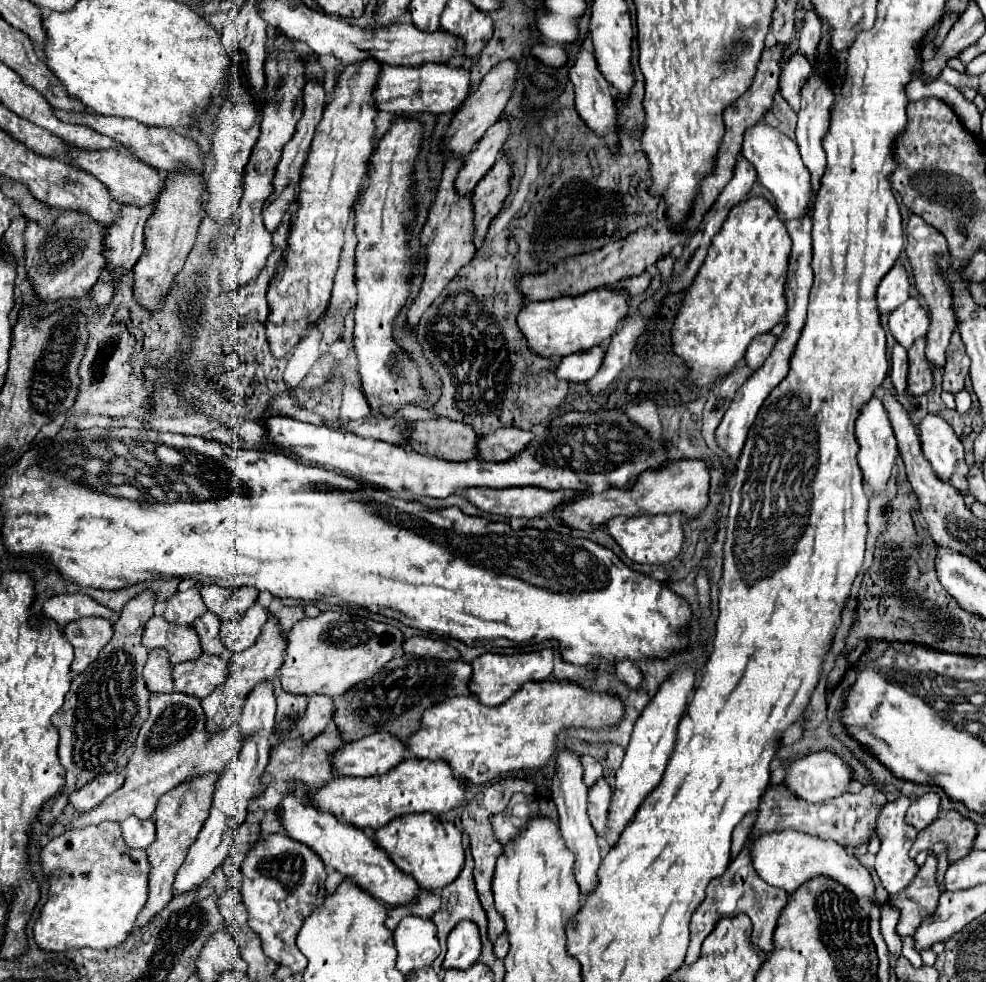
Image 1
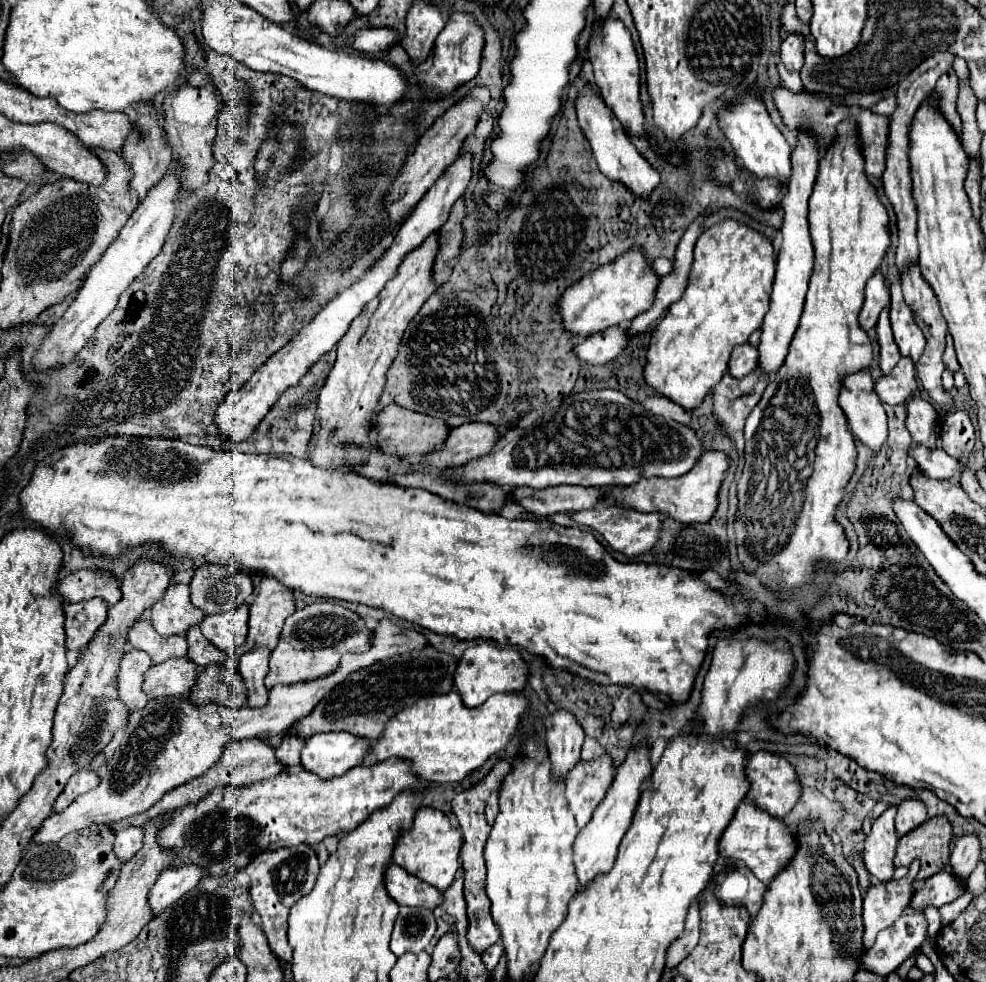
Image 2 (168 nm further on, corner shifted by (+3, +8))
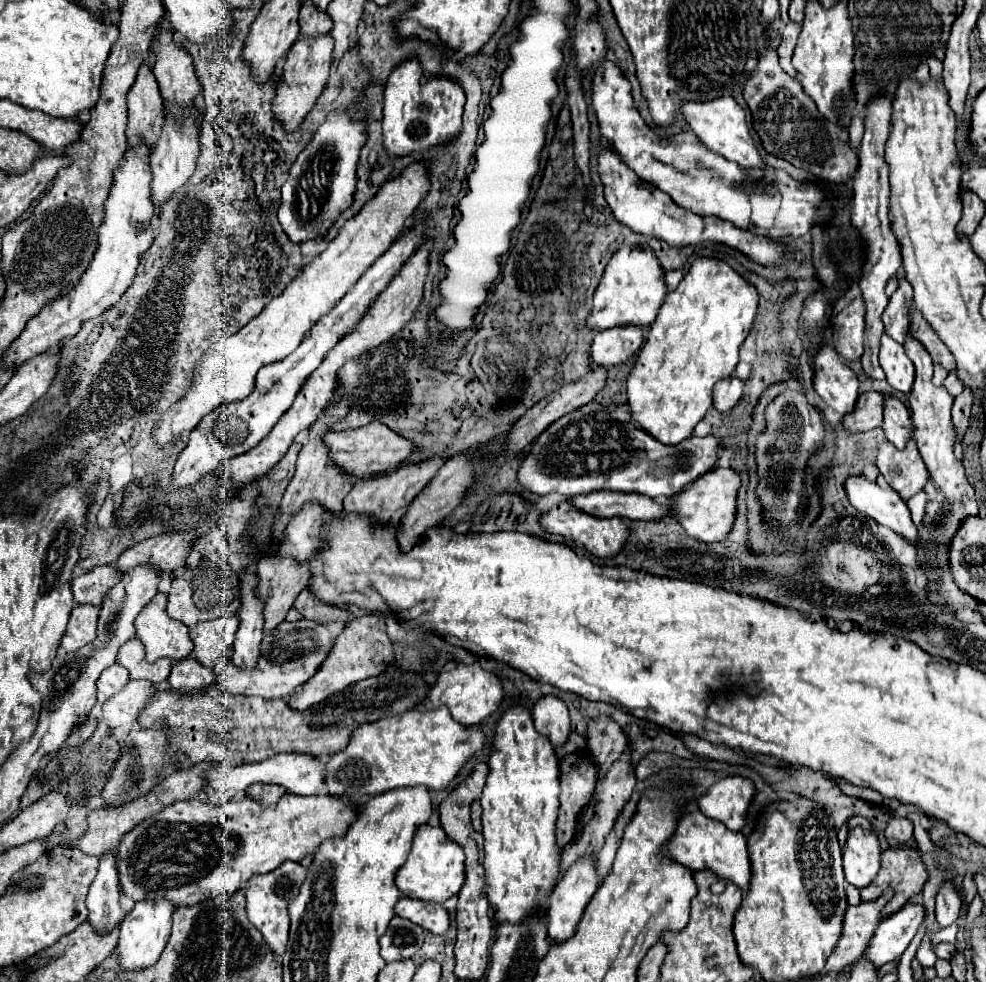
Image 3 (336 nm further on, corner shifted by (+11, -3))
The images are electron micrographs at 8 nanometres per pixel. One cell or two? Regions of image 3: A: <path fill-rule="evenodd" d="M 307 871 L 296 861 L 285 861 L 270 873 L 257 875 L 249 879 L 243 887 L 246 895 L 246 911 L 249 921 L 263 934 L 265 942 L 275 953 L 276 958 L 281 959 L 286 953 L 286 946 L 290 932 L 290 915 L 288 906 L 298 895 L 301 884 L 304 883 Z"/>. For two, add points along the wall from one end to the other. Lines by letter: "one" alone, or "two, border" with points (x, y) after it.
A: one

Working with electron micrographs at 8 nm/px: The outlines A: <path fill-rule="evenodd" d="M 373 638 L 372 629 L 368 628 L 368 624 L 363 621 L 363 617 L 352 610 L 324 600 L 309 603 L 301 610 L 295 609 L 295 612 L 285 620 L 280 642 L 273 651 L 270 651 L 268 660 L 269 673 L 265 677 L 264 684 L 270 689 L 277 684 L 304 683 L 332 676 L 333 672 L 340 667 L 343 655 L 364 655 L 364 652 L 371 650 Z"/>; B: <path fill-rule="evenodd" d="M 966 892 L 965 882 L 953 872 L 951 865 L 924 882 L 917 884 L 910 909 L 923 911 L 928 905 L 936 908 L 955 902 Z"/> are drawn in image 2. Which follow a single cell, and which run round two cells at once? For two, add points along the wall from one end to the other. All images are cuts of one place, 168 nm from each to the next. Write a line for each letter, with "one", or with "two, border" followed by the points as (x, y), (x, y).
A: one
B: one

